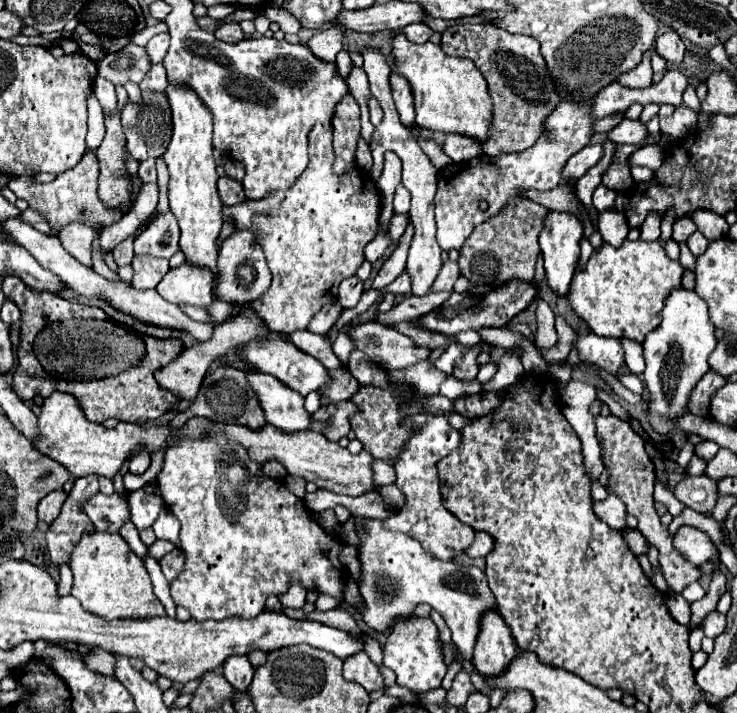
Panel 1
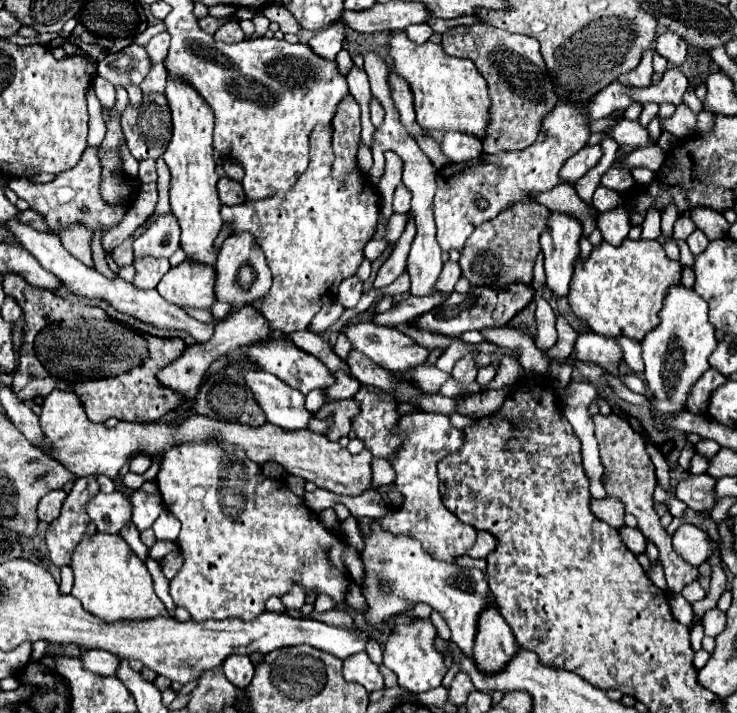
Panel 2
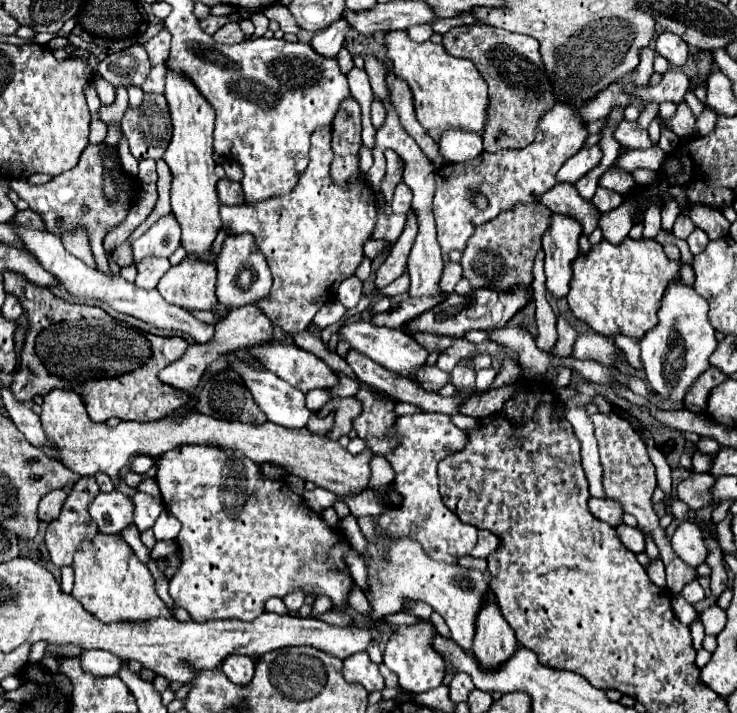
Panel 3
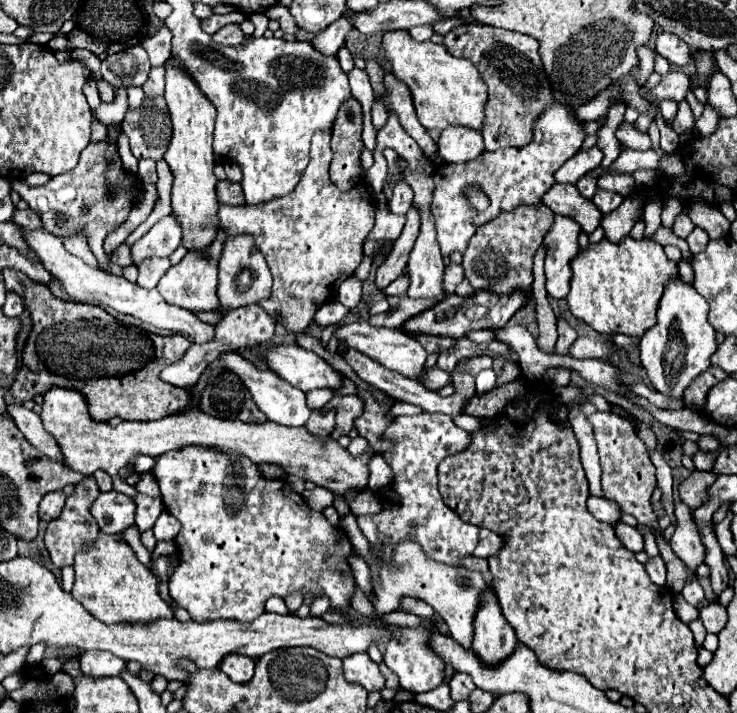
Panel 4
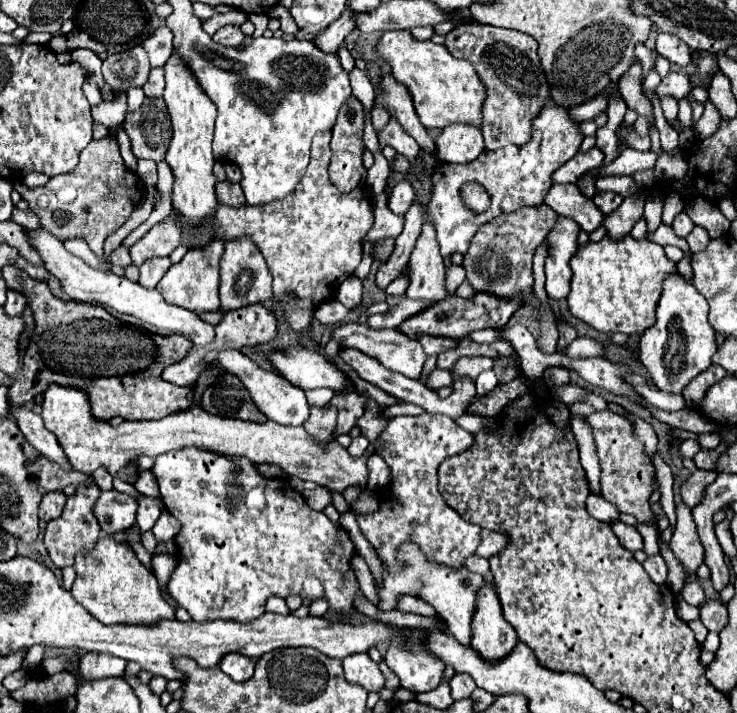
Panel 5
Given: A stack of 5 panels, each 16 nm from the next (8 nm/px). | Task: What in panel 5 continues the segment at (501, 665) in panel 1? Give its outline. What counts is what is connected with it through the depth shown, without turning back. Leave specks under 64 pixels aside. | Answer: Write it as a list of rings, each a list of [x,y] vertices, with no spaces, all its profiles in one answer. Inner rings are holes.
[[[486,582],[484,592],[480,592],[480,608],[476,608],[472,622],[472,648],[476,648],[480,658],[498,662],[508,656],[516,644],[516,632],[512,632],[512,626],[504,620],[496,592],[492,592],[492,584]]]

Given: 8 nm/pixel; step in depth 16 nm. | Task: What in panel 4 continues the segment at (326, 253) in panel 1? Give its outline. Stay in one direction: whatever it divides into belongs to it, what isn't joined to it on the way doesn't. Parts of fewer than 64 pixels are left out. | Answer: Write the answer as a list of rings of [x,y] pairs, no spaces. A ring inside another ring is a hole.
[[[330,130],[316,132],[312,136],[310,164],[288,196],[270,204],[220,206],[218,210],[220,232],[226,232],[226,236],[254,236],[256,246],[266,256],[274,286],[272,296],[262,300],[260,306],[272,312],[276,324],[282,324],[288,332],[306,330],[318,308],[336,300],[336,284],[352,276],[362,262],[362,246],[376,220],[376,200],[368,182],[360,178],[362,184],[356,182],[348,192],[340,190],[328,176],[330,160]]]

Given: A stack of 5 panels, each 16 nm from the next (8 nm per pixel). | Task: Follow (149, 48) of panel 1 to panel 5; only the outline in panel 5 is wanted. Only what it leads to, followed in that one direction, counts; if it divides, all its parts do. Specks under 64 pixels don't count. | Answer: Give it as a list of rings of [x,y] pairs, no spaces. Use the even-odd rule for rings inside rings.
[[[158,28],[156,34],[152,34],[150,38],[146,38],[142,42],[142,46],[150,56],[152,68],[164,66],[172,54],[172,32],[170,32],[170,28]]]

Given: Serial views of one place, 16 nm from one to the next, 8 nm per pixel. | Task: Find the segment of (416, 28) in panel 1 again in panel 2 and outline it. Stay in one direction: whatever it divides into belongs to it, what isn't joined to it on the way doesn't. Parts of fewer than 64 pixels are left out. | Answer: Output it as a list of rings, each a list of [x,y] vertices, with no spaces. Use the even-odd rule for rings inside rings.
[[[412,24],[412,26],[404,28],[404,32],[416,44],[424,44],[432,36],[432,28],[428,24]]]

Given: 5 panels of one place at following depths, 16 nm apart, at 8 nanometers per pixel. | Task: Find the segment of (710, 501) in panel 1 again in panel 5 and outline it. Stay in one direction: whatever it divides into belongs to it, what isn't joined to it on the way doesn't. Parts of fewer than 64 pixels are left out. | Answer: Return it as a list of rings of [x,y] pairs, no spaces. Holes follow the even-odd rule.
[[[696,470],[692,472],[692,476],[680,486],[680,496],[684,500],[684,504],[688,504],[690,508],[698,506],[704,500],[704,492],[706,486],[710,486],[716,480],[716,472],[714,470]]]

